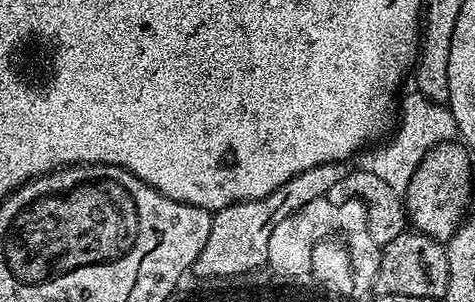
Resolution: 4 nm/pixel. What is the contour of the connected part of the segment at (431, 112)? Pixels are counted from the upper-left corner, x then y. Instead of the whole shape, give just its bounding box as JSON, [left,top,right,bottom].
[368,91,457,192]

